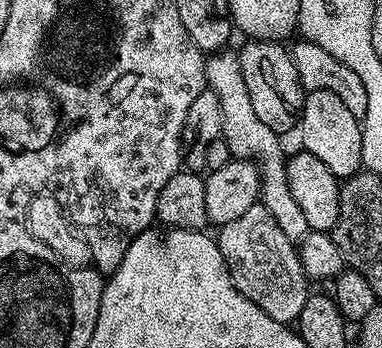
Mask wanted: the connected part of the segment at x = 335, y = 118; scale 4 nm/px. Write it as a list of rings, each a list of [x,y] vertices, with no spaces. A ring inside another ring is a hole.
[[[314,90],[304,97],[304,109],[300,115],[298,133],[299,147],[314,154],[326,165],[326,170],[337,178],[353,176],[361,171],[362,158],[362,121],[350,114],[350,109],[338,99],[338,94],[330,90]]]

